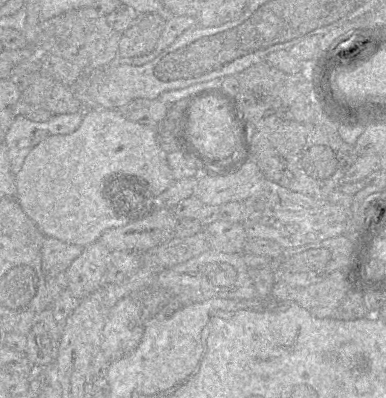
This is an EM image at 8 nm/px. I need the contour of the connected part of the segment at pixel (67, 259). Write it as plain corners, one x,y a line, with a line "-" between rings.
46,237
42,249
42,271
47,279
64,272
83,252
83,247

